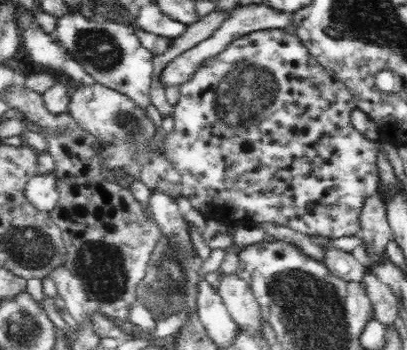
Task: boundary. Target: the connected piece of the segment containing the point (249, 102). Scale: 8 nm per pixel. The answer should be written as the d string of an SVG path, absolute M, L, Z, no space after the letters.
M265 29L243 35L231 41L222 53L204 62L200 69L178 88L180 96L172 113L174 129L165 136L163 154L182 178L182 196L188 198L190 204L196 207L196 210L200 210L206 219L211 218L229 225L253 227L258 227L257 224L263 222L276 222L304 235L318 234L331 239L357 236L360 230L359 214L362 204L366 197L377 195L379 189L379 147L352 126L350 114L358 108L356 98L350 95L350 91L340 80L333 79L332 74L310 55L293 31Z

